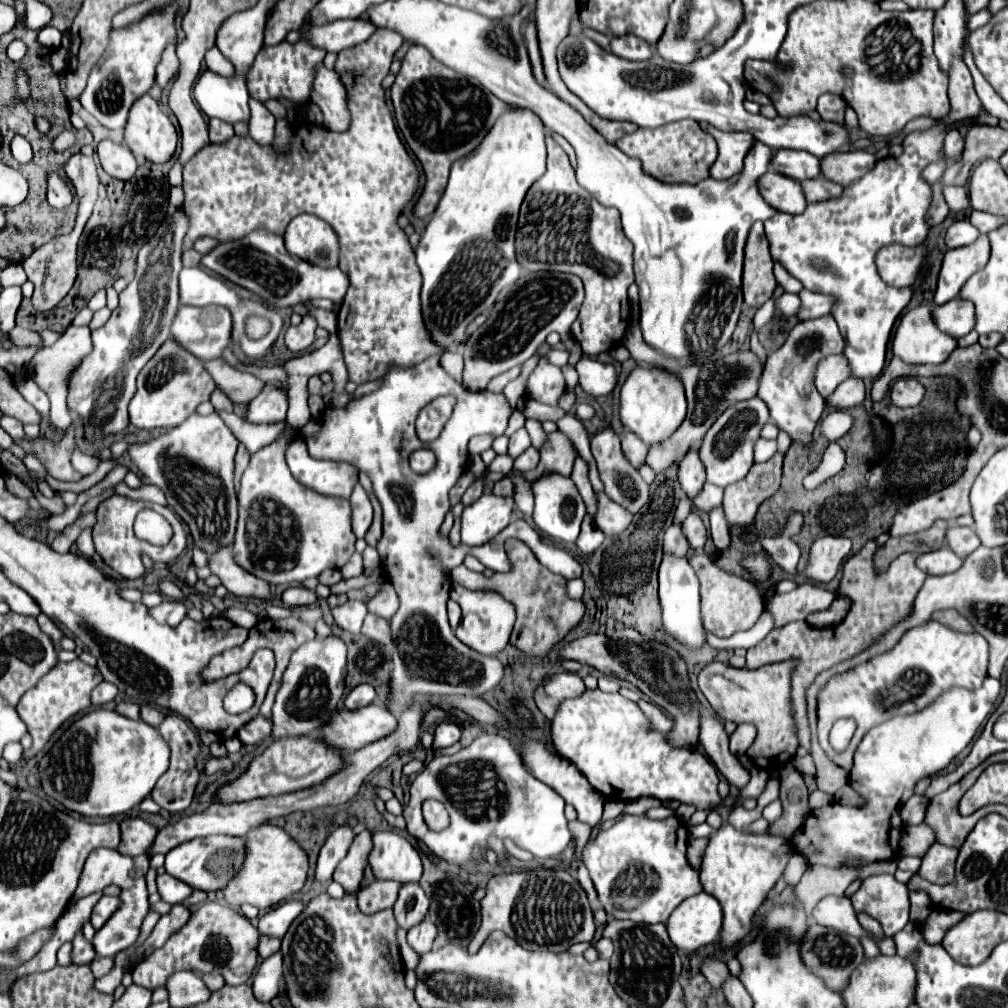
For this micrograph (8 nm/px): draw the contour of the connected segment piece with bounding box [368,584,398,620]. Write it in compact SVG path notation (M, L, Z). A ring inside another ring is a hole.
M390 584L390 594L376 594L370 604L368 604L370 612L376 614L376 616L382 616L382 618L392 618L392 614L398 610L398 596Z

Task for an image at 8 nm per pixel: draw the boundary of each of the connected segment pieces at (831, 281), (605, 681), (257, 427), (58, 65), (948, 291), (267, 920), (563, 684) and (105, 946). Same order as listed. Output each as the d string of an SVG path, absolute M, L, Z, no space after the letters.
M956 60L950 68L948 94L954 94L950 116L942 118L940 126L908 134L904 138L902 156L878 160L878 164L866 172L858 184L844 188L838 198L808 204L806 212L798 216L776 212L764 222L772 258L798 278L806 290L834 296L832 316L846 340L844 356L850 362L852 376L864 380L880 376L894 320L912 300L910 288L888 286L878 276L874 256L884 244L899 243L912 247L926 240L930 228L924 216L930 206L930 184L920 178L920 172L924 166L940 158L944 134L950 130L948 122L978 116L982 108L980 98L974 92L970 70L960 60Z
M600 676L598 678L598 688L604 692L618 692L620 690L620 680L612 676Z
M220 412L220 418L226 422L226 426L230 426L234 436L242 444L246 444L250 454L254 454L258 448L264 448L270 442L274 442L274 438L286 426L286 422L282 422L282 424L250 424L248 420L244 420L242 416L238 416L234 412L232 414Z
M60 46L60 48L56 48L56 50L52 52L52 56L50 56L50 66L52 66L52 70L54 70L56 74L60 74L60 72L64 72L66 64L68 64L68 50L66 50L64 46Z
M980 234L980 238L974 244L948 250L942 260L942 270L938 276L938 288L934 294L936 304L944 304L958 296L960 288L966 284L966 280L982 270L990 258L990 242L986 234Z
M298 898L286 900L268 914L264 914L258 922L258 932L262 936L272 936L272 938L282 938L292 924L292 920L304 910L304 902Z
M560 672L550 676L544 684L538 686L534 700L546 718L554 718L554 710L558 710L560 702L572 696L580 696L586 690L584 680L574 672Z
M98 848L88 856L88 860L84 864L84 870L80 874L78 888L76 888L73 895L74 899L79 900L86 897L102 888L102 886L108 886L108 884L116 884L116 886L122 888L118 912L114 912L110 922L106 922L104 928L98 930L96 936L92 938L96 956L116 956L118 952L122 952L124 948L128 948L136 942L136 938L140 934L140 924L142 924L144 916L148 914L150 909L144 879L148 871L148 862L150 862L150 858L146 854L142 854L142 856L124 856L124 854L120 854L116 850L110 850L110 848Z

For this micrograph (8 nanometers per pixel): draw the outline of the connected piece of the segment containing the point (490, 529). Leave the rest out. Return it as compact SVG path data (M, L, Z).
M484 494L480 500L466 506L462 512L462 542L474 546L492 540L510 524L512 508L514 500L494 494Z

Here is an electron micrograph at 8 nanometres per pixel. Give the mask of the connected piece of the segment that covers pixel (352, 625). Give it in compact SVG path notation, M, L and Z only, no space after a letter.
M348 600L346 604L340 604L336 608L332 608L332 616L334 616L336 624L342 630L348 630L352 634L360 634L360 628L362 628L362 622L364 622L366 614L368 614L366 604L352 602L352 600Z

